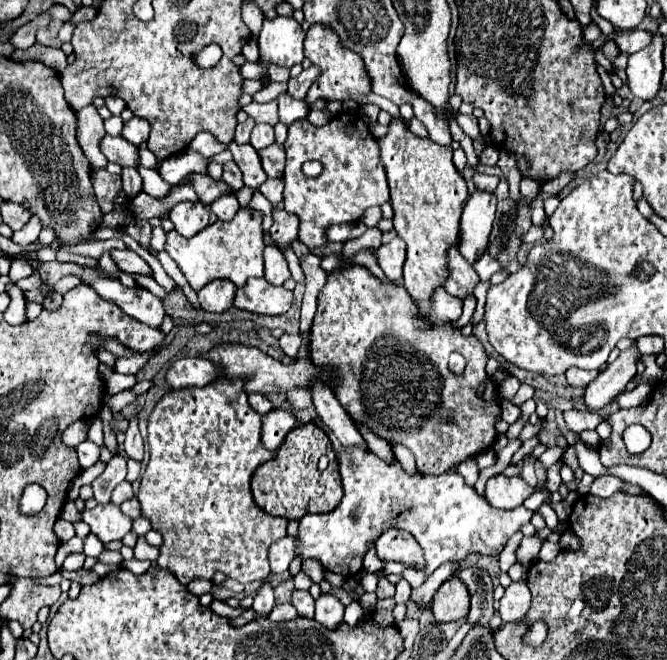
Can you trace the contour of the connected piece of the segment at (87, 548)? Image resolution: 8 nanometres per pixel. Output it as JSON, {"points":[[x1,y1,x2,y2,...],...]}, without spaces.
{"points":[[89,533,89,535,87,535,87,539,84,540,84,554,86,556,98,557,102,553,103,549,105,549,105,545,103,545,103,543,99,543,97,535]]}

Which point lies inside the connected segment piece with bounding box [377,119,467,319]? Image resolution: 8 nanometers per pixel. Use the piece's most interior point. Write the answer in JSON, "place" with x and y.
{"place":[427,192]}

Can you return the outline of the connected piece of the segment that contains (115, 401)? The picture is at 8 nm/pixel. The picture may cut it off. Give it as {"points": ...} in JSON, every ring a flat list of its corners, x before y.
{"points":[[125,390,113,395,109,402,109,407,115,411,122,411,124,407,133,403,137,395,132,390]]}

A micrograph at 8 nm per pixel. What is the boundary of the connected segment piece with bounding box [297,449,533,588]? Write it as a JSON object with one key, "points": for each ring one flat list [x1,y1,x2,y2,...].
{"points":[[345,449,345,453,339,457,339,471,341,471,345,495,331,513,321,513,321,515,309,513,299,521,297,537,301,543,297,547,297,555,301,555,303,559,315,557,325,565,325,569,329,569,333,573,341,573,341,575,355,575,357,571,361,571,367,543,371,539,377,539,387,527,399,527,399,529,409,531,417,539,417,543,423,547,427,567,425,570,410,570,410,572,406,569,401,574,388,575,387,579,394,585,399,580,405,579,412,588,417,588,423,584,424,577,429,577,445,561,463,559,467,553,473,553,473,551,479,551,485,555,499,555,503,551,505,543,509,541,509,537,515,535,521,529,521,525,529,523,533,517,533,511,529,511,523,505,509,509,509,511,491,507,487,503,487,499,479,497,473,487,465,485,463,477,457,473,439,475,439,477,431,477,431,475,411,477,401,469,399,463,387,465,377,455,363,453,359,449]]}

